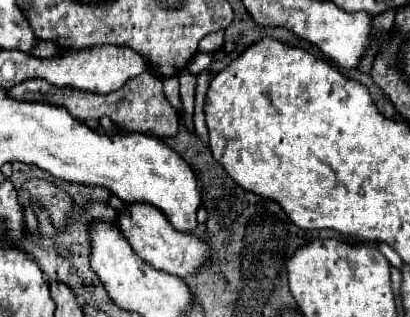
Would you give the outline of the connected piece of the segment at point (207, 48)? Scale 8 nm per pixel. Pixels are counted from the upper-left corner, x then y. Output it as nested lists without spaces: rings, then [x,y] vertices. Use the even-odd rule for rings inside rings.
[[[223,31],[209,33],[209,35],[205,35],[205,37],[199,41],[199,53],[217,51],[221,45],[223,45]]]

